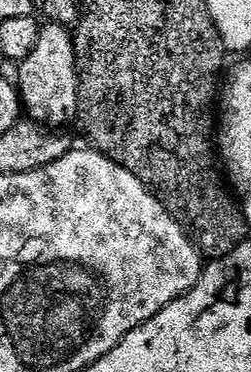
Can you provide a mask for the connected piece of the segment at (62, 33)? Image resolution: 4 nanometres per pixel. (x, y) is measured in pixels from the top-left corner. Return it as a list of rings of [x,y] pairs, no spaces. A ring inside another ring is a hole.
[[[47,22],[38,32],[36,49],[17,68],[16,86],[22,96],[25,114],[33,122],[47,129],[62,129],[66,122],[73,120],[78,114],[78,62],[74,56],[74,36],[67,28],[58,23]]]

